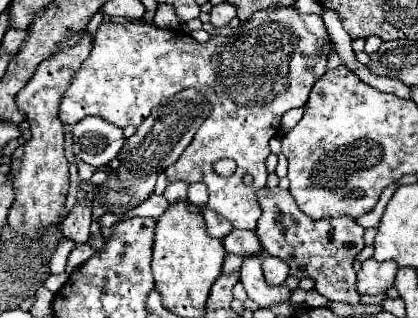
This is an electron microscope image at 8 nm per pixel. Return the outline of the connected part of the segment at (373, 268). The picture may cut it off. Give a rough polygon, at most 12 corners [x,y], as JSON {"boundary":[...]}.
{"boundary":[[365,260],[357,274],[359,294],[387,294],[399,264]]}

